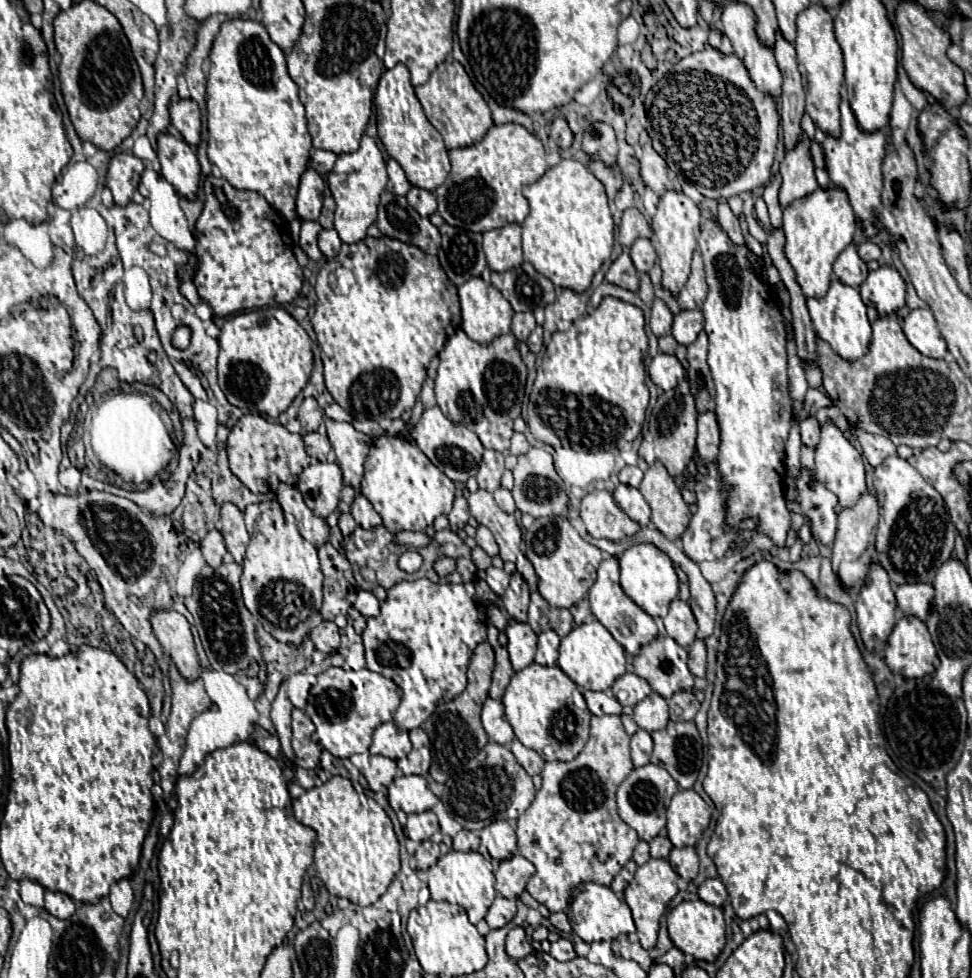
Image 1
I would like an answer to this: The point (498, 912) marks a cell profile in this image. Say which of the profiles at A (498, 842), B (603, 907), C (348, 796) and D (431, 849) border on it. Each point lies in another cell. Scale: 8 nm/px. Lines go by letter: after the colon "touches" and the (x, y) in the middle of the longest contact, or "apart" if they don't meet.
A: apart
B: apart
C: apart
D: apart

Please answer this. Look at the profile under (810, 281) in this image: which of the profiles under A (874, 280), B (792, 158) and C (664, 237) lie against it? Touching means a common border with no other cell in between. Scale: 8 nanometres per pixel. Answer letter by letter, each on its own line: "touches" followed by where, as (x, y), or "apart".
A: apart
B: touches (801, 198)
C: apart

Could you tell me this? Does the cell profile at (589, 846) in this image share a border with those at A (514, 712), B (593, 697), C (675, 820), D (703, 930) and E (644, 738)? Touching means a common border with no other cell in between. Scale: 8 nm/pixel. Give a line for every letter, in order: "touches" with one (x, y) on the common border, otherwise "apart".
A: touches (580, 751)
B: touches (606, 714)
C: apart
D: apart
E: touches (630, 753)

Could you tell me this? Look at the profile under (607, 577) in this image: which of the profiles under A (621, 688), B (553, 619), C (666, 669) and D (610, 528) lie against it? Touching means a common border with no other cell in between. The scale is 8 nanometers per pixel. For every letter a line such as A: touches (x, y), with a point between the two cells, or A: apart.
A: apart
B: apart
C: touches (644, 645)
D: apart

